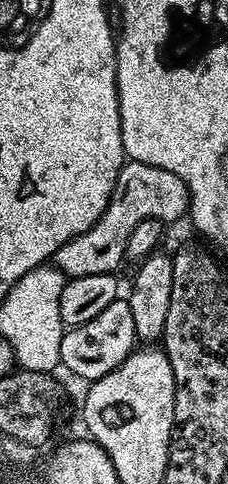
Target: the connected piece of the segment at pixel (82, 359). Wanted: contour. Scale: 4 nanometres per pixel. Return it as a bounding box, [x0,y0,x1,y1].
[60,299,136,383]

